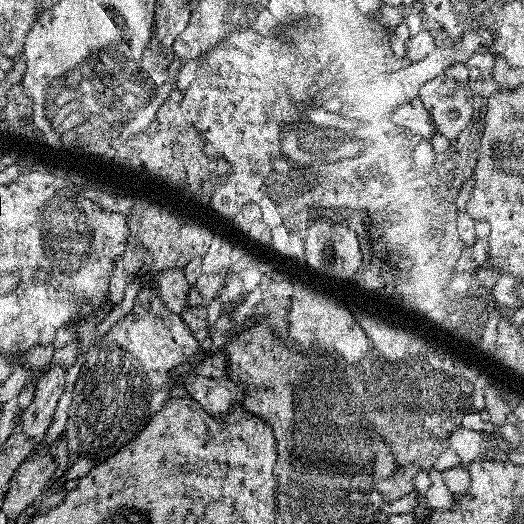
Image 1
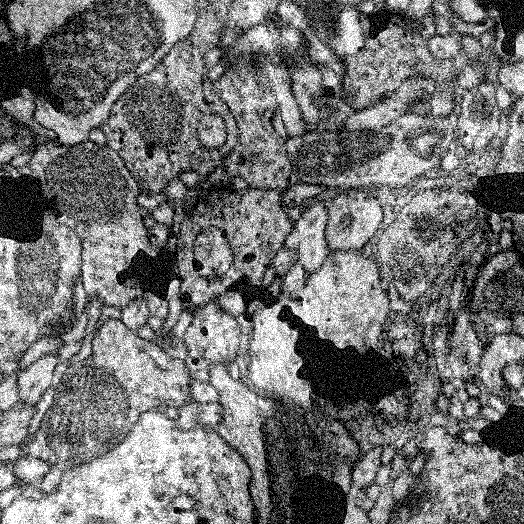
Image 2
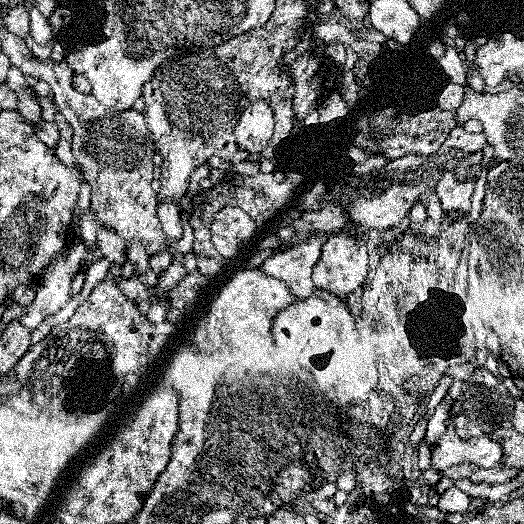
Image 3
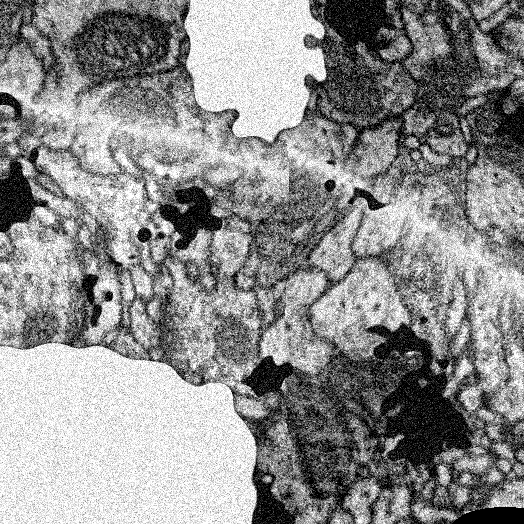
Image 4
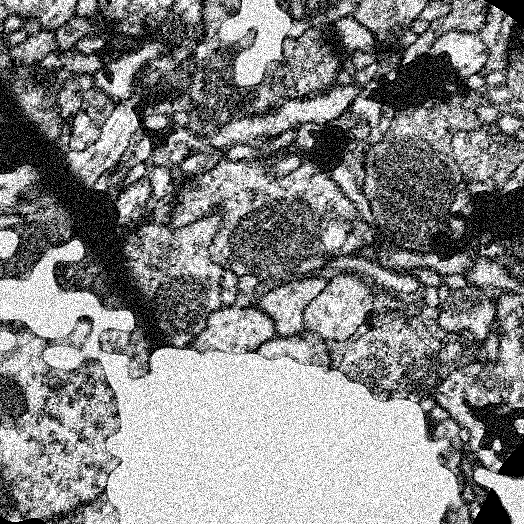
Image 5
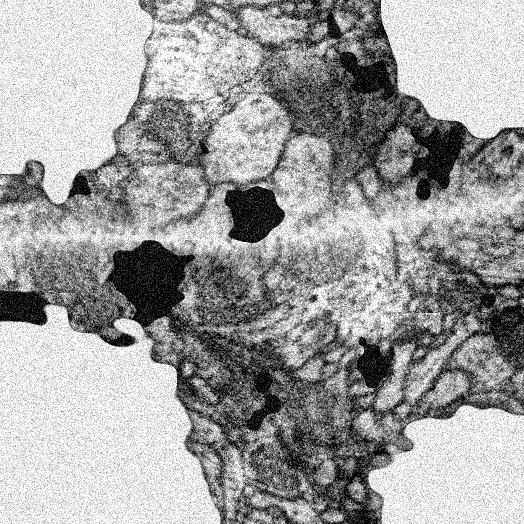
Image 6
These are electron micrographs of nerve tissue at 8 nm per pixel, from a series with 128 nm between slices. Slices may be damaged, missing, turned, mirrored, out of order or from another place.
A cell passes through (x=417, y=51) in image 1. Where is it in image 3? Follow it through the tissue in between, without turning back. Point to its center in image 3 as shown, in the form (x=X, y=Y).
(x=450, y=96)

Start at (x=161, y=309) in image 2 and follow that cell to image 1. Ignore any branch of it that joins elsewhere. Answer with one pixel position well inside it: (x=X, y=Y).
(x=193, y=272)

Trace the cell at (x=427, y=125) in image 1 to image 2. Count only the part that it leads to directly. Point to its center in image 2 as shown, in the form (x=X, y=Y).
(x=394, y=52)

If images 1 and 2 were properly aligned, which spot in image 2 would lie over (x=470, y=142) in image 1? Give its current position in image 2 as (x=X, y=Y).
(x=496, y=141)

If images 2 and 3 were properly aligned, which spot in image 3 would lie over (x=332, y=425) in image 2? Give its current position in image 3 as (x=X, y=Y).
(x=295, y=438)

